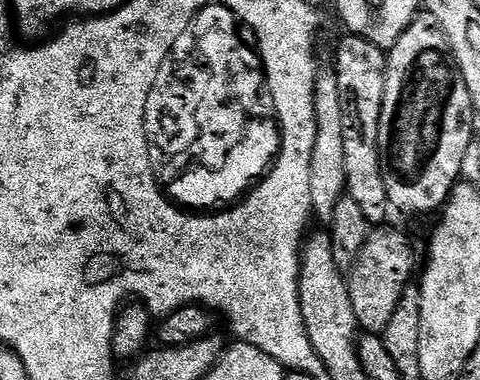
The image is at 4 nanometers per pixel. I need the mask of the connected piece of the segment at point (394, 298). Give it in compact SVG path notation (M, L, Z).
M381 226L370 231L367 246L359 254L355 266L348 269L347 279L351 306L355 309L358 329L369 334L385 331L387 322L395 315L395 310L403 298L406 288L410 287L413 267L417 256L413 253L413 244L397 228Z

